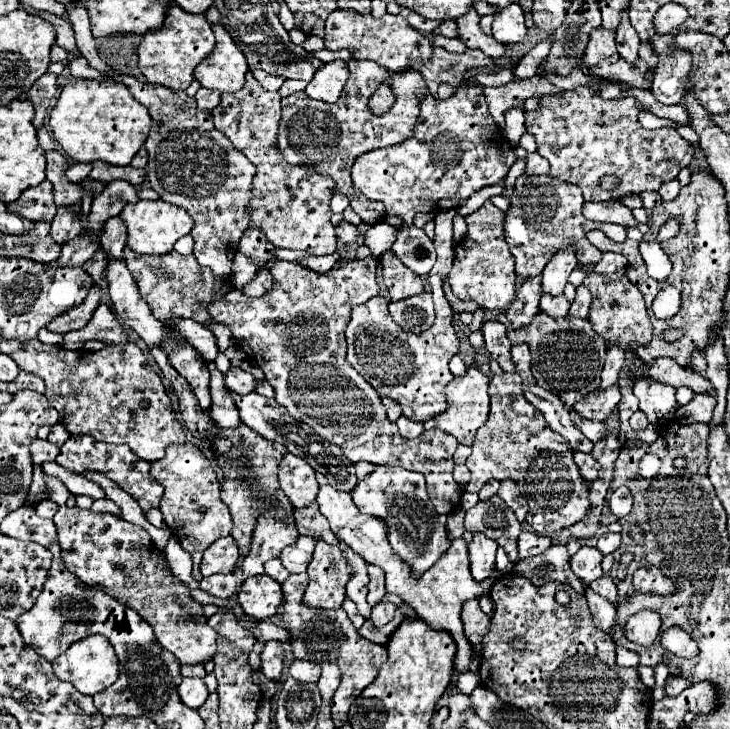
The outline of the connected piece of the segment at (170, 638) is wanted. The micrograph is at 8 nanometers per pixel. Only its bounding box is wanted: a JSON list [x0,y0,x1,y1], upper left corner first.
[45,475,217,665]

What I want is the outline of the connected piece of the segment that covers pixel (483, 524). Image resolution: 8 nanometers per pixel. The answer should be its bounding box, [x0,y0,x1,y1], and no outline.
[465,495,521,563]

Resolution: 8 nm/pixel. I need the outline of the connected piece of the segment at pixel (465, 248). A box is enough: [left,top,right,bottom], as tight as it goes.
[447,201,515,309]

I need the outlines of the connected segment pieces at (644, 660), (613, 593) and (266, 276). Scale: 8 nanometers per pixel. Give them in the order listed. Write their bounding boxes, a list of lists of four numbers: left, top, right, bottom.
[[625,639,663,667],[591,575,617,603],[243,269,273,297]]

